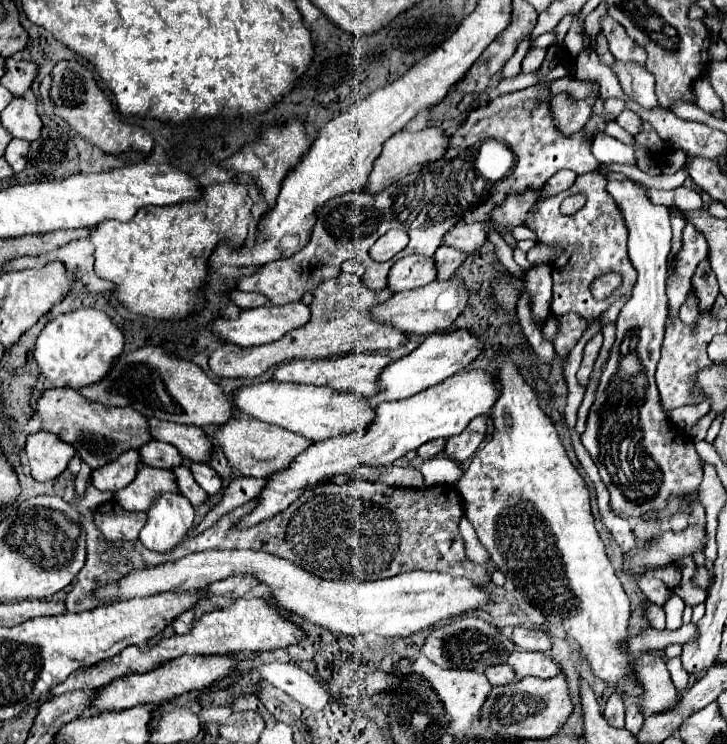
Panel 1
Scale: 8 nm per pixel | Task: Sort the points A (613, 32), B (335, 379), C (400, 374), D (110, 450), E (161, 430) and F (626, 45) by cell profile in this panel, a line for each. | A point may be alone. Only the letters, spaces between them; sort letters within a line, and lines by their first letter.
A F
B
C
D
E

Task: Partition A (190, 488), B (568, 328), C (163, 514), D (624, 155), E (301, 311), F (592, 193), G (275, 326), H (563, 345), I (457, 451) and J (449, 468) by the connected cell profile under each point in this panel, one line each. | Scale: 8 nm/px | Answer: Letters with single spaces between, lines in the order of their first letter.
A
B H
C
D
E G
F
I
J

